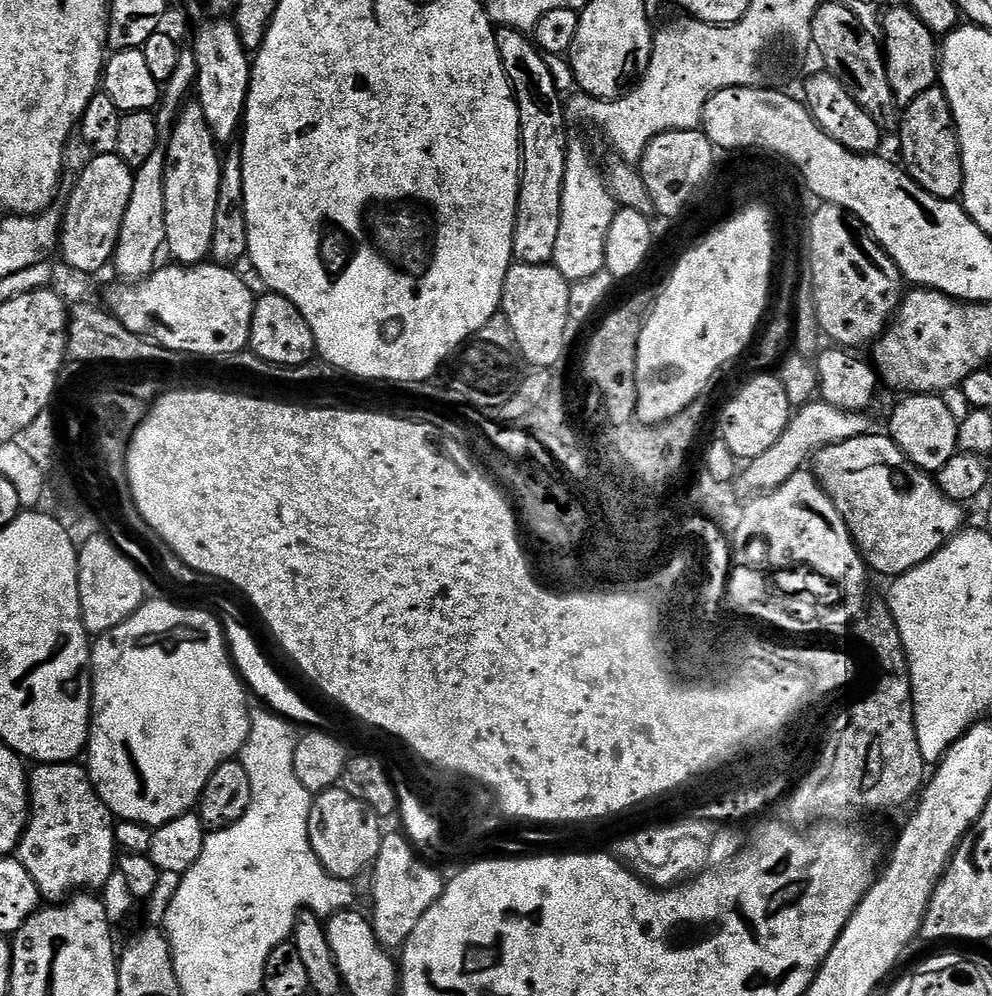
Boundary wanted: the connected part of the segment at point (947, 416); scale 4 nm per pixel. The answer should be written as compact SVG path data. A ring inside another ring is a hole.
M912 394L892 412L892 429L890 435L893 442L926 473L935 474L950 462L950 458L958 451L958 416L952 413L950 405L940 394Z

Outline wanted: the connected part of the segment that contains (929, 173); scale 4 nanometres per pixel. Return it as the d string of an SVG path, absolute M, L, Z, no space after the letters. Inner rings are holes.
M930 87L907 104L898 125L899 132L900 152L904 155L902 164L912 180L918 182L922 190L934 194L934 198L956 200L964 191L964 171L956 123L944 89Z

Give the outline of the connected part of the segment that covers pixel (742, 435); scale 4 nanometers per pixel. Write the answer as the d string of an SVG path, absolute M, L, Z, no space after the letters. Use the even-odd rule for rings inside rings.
M756 374L753 380L746 381L733 394L732 401L721 410L719 435L726 446L730 446L737 461L747 462L758 458L758 454L766 454L766 450L770 450L770 446L782 438L793 411L794 407L779 375Z

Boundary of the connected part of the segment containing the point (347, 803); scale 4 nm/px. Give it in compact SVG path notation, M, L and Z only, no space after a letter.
M337 786L327 788L313 799L308 833L314 854L318 854L328 874L352 881L364 866L376 863L382 839L380 824L381 817L376 816L374 810L358 802L358 798L354 798L343 786Z

